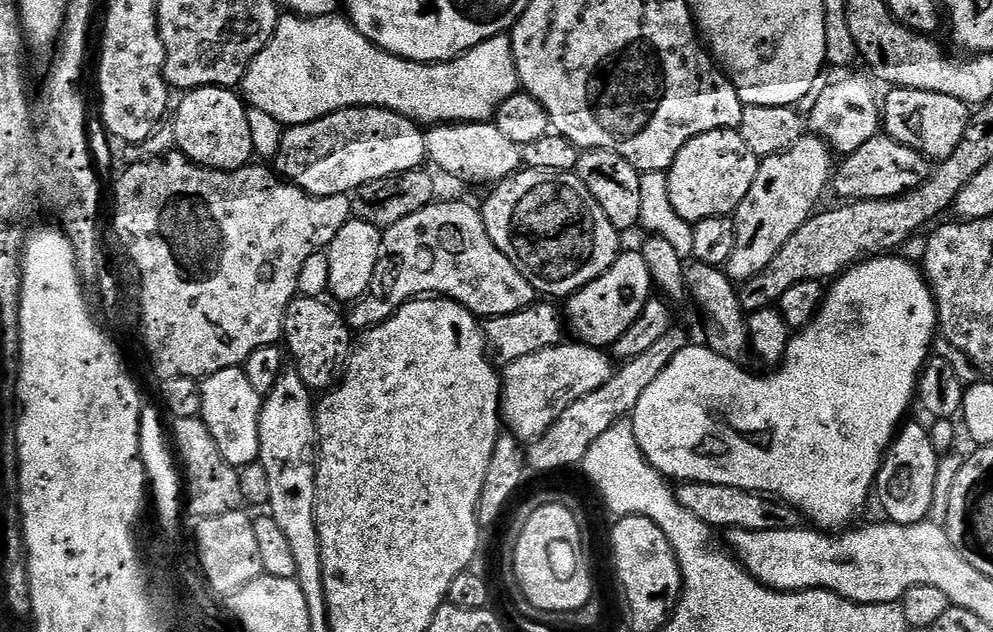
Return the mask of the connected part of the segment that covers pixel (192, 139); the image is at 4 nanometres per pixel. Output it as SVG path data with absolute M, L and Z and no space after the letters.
M196 88L185 95L180 105L175 105L176 124L174 123L174 144L184 157L201 164L204 168L216 168L220 172L233 172L239 168L249 167L253 159L252 143L250 142L250 122L245 101L231 88Z

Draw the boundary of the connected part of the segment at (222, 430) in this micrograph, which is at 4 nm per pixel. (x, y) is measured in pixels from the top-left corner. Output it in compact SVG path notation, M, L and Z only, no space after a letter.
M243 367L218 370L218 374L203 377L200 393L200 416L206 422L210 434L214 434L214 442L218 442L222 458L226 458L226 462L230 462L238 470L247 467L248 464L257 463L260 459L262 397L258 390L254 390L254 386L250 386L250 378L246 378Z

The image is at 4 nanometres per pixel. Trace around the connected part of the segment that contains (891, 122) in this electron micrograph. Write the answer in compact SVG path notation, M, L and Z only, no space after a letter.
M889 87L882 96L882 132L894 138L894 142L902 142L902 146L910 146L923 152L929 160L939 162L950 158L954 150L958 150L958 142L966 134L966 126L970 123L969 105L963 104L958 98L950 98L950 94L938 94L926 90L910 90L909 88Z

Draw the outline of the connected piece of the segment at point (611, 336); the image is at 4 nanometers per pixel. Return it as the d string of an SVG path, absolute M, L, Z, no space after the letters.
M621 251L616 261L601 274L597 280L590 282L585 288L579 288L572 296L567 297L566 324L572 327L577 341L588 344L591 348L607 349L642 314L646 302L653 295L654 285L650 270L646 270L646 258L643 251Z

